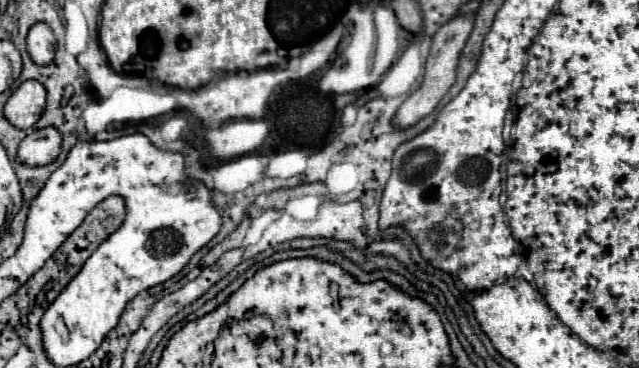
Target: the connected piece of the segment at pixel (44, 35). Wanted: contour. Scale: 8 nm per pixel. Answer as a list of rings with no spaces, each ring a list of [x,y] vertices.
[[[35,24],[27,36],[27,52],[37,66],[47,66],[53,62],[57,50],[57,40],[47,24]]]

